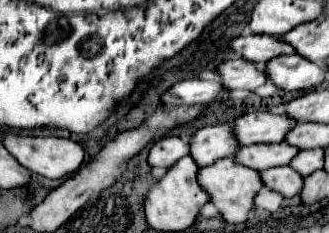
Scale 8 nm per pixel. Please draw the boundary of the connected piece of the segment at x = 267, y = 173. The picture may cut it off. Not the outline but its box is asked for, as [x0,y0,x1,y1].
[260,166,302,198]

